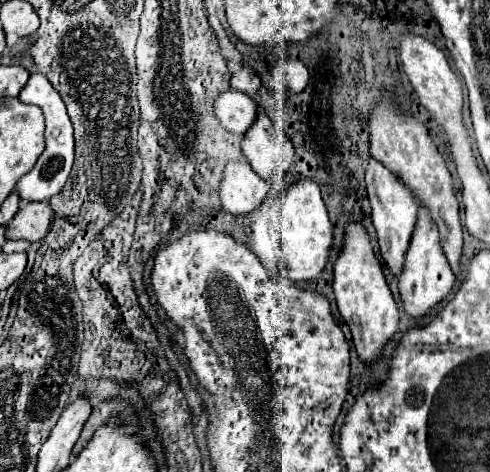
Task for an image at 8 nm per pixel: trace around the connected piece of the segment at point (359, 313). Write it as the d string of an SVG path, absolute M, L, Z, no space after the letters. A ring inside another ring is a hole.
M360 222L350 224L346 228L344 250L340 252L340 256L334 262L332 288L334 288L338 312L352 332L352 342L354 342L358 358L364 364L376 362L382 356L384 346L390 342L390 338L398 330L398 308L392 298L392 292L386 284L382 264L372 252L368 232Z

